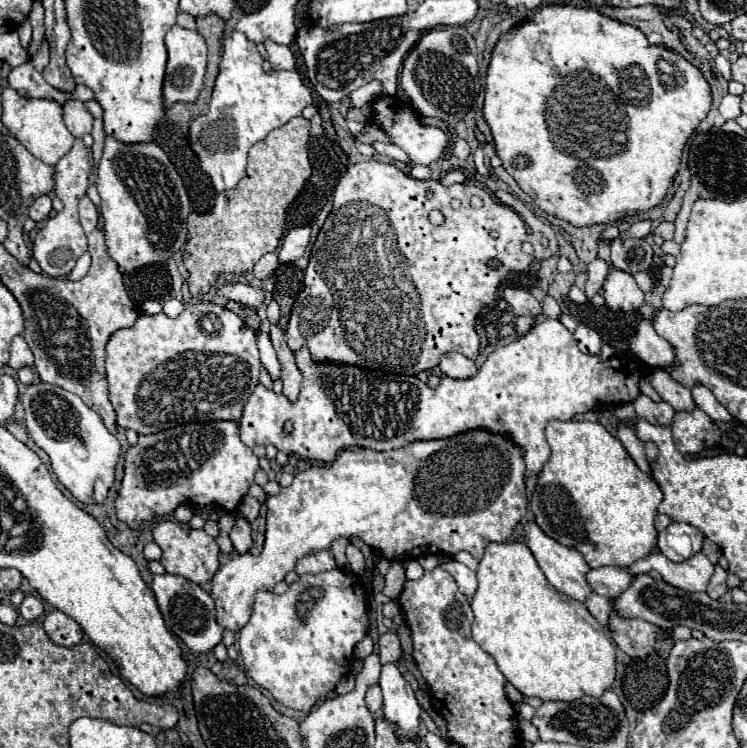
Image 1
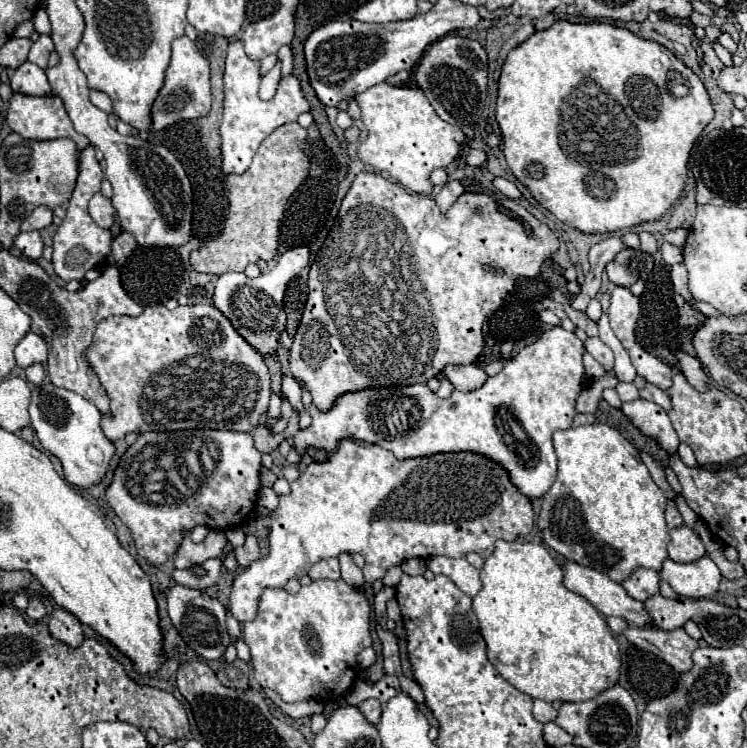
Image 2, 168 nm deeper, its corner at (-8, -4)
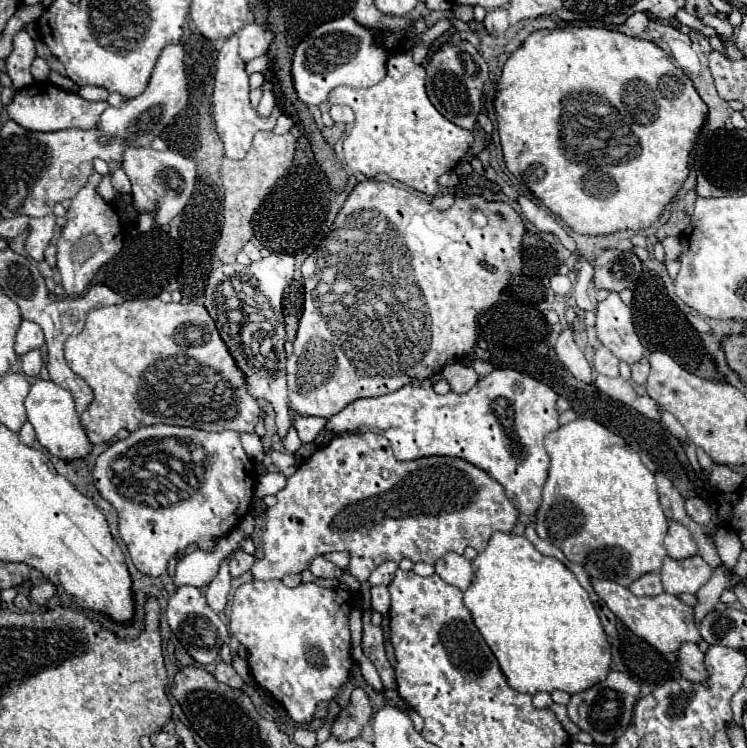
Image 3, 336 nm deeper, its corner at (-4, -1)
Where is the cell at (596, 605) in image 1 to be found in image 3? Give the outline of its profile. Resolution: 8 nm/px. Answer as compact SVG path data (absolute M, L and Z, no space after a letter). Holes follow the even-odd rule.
M684 643L678 651L680 659L680 675L688 681L706 681L706 665L704 665L704 653L694 643Z

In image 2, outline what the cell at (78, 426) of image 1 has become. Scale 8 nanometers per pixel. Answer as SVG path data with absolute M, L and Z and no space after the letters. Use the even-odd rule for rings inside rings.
M44 382L42 386L36 386L32 390L30 420L40 444L54 456L58 456L64 468L64 476L72 486L90 488L102 482L116 446L102 432L102 414L94 404L90 404L76 392L58 388L52 382Z

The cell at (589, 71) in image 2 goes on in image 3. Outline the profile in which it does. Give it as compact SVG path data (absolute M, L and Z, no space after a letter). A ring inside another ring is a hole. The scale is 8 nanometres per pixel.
M562 27L554 31L534 31L506 61L496 87L494 109L504 161L510 173L528 185L528 189L544 203L544 207L558 215L576 233L584 235L610 235L624 229L646 229L654 225L688 177L688 155L708 113L708 107L696 93L690 77L678 69L656 43L634 39L620 31L608 31L602 27Z

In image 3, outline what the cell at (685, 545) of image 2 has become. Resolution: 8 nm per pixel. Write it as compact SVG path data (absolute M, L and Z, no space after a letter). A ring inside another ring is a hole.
M670 521L664 545L672 559L686 559L686 557L692 557L698 553L692 533L678 521Z

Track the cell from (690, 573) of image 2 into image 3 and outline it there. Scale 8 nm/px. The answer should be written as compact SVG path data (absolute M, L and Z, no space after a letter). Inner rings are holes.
M700 555L682 561L666 557L660 575L666 593L696 593L710 579L712 567Z

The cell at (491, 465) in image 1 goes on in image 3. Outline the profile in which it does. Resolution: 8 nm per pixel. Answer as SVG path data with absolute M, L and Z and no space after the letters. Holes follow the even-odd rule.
M342 433L338 437L334 437L326 447L318 449L294 475L288 477L288 485L276 495L278 503L274 507L267 508L263 513L256 516L256 525L260 525L264 521L264 533L262 533L262 548L264 548L264 556L256 558L256 563L252 567L252 575L254 579L282 579L288 573L302 573L310 567L310 561L318 555L326 555L332 551L346 551L350 555L350 565L348 565L348 573L354 575L358 581L366 581L368 575L382 563L382 561L394 561L400 563L402 559L410 559L412 563L430 563L434 565L438 559L442 559L446 553L454 551L454 553L464 553L466 547L474 547L478 553L482 549L486 549L492 533L502 531L502 533L510 533L512 527L518 521L518 511L516 507L510 503L510 499L504 495L502 485L492 479L486 471L474 467L472 463L458 459L458 457L424 457L424 459L416 459L416 461L406 461L400 463L394 459L390 443L384 435L380 433Z

